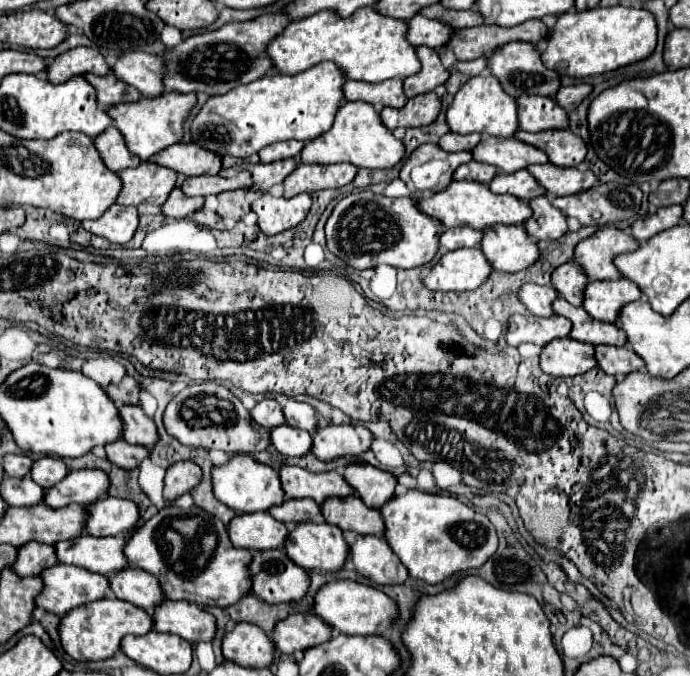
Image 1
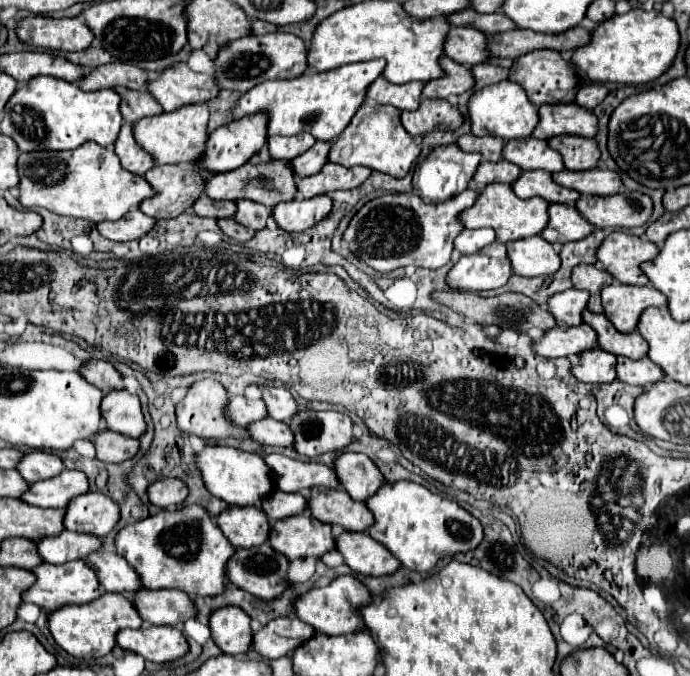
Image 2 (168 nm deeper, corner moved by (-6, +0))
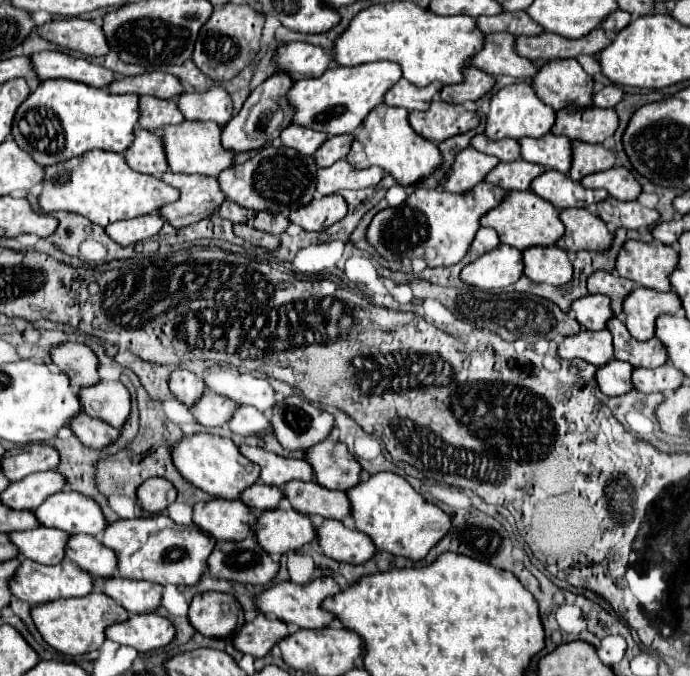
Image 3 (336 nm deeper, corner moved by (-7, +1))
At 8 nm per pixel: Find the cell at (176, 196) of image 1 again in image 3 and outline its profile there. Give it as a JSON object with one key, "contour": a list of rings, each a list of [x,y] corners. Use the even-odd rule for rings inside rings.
{"contour":[[[224,201],[220,207],[218,207],[218,213],[220,217],[232,221],[232,223],[246,223],[254,217],[254,211],[252,209],[246,209],[246,207],[240,207],[240,205],[234,205],[232,201]]]}

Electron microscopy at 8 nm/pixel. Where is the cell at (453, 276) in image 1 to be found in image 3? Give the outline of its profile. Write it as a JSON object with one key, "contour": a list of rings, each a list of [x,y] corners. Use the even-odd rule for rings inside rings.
{"contour":[[[498,245],[460,271],[460,279],[480,289],[498,289],[516,283],[522,275],[522,253],[510,245]]]}

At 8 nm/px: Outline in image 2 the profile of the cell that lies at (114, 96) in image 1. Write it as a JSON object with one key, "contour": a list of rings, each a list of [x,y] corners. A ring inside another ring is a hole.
{"contour":[[[129,88],[115,90],[121,94],[121,114],[129,124],[139,122],[141,118],[163,114],[163,108],[147,90],[129,90]]]}

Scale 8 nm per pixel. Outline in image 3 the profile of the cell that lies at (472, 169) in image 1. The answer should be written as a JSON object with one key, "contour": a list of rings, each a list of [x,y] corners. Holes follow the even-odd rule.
{"contour":[[[524,159],[512,161],[512,163],[498,163],[488,175],[486,183],[502,185],[506,191],[526,191],[530,189],[530,181],[538,177],[544,171],[544,167],[528,163]]]}

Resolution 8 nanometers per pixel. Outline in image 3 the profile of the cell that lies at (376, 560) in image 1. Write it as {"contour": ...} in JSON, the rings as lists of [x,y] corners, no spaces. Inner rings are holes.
{"contour":[[[324,519],[318,527],[318,543],[324,549],[324,555],[342,563],[364,565],[376,555],[376,547],[358,529],[352,529],[348,523],[336,519]]]}

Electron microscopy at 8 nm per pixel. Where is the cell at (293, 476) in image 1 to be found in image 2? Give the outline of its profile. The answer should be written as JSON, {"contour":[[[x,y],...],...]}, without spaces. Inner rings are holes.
{"contour":[[[267,454],[263,456],[263,460],[271,468],[275,488],[281,492],[307,492],[311,486],[327,486],[327,488],[339,486],[329,466],[317,462],[293,460],[283,454]]]}

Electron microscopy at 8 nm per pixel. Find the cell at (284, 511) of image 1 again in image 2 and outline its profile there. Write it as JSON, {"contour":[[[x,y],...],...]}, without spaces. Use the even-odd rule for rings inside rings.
{"contour":[[[271,490],[271,494],[261,500],[261,510],[267,514],[271,522],[289,518],[307,510],[307,498],[297,492],[287,494],[281,490]]]}

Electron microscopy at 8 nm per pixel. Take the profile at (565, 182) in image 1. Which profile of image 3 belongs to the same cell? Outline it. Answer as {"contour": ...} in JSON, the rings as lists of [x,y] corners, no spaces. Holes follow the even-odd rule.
{"contour":[[[610,167],[608,171],[586,175],[580,183],[588,189],[606,189],[610,197],[620,201],[634,201],[640,195],[640,183],[626,167]]]}

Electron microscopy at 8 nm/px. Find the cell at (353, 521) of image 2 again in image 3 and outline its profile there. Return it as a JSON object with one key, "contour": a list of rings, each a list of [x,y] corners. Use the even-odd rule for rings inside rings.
{"contour":[[[290,481],[284,489],[284,495],[292,507],[304,515],[320,515],[336,521],[344,521],[352,515],[352,505],[346,493],[330,491],[314,481]]]}

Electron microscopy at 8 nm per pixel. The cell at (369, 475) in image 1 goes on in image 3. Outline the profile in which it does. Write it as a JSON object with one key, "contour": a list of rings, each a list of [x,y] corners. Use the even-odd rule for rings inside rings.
{"contour":[[[326,439],[306,451],[306,461],[312,465],[316,481],[326,489],[348,491],[362,481],[362,465],[350,455],[344,443]]]}

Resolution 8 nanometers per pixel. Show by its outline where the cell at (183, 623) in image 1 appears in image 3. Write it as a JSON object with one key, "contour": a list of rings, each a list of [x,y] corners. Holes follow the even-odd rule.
{"contour":[[[122,577],[102,579],[100,583],[94,583],[102,587],[106,595],[110,595],[114,601],[120,601],[122,607],[130,615],[142,615],[158,611],[162,605],[162,585],[154,585],[150,581],[126,581]]]}

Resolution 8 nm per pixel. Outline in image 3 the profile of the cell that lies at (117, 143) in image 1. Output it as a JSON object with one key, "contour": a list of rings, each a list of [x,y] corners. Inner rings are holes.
{"contour":[[[142,127],[134,131],[134,143],[124,153],[124,159],[134,171],[148,173],[154,177],[162,175],[168,169],[162,139]]]}

